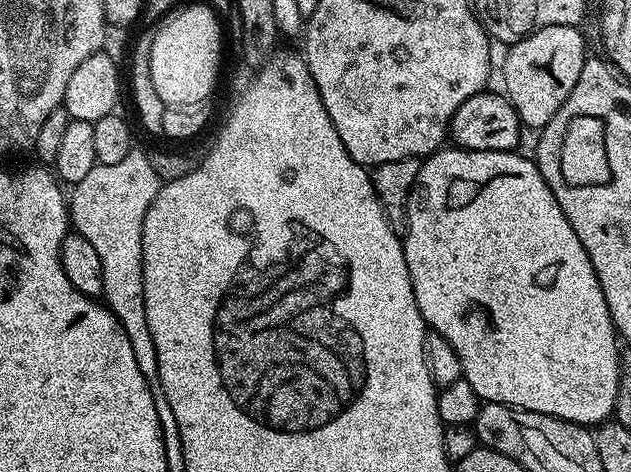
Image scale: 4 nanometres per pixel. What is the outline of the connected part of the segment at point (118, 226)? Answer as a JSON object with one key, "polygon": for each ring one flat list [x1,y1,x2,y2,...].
{"polygon":[[135,149,116,165,98,163,87,173,84,181,73,184,68,195,68,212,74,222,73,230,83,235,96,248,100,256,100,269,104,273,102,295,110,312,118,319,118,324,128,333,132,353,136,353,136,365,152,389,152,401,156,401,156,417,160,417,160,429,164,437,164,453,174,455,182,447,174,447,174,435,180,435,176,429,176,417,164,389,160,385,160,373,156,361,156,345,152,341,152,329,148,329,148,313,144,309,144,277,142,276,142,230,148,205,156,197,160,186,155,170,149,165,149,157]]}

